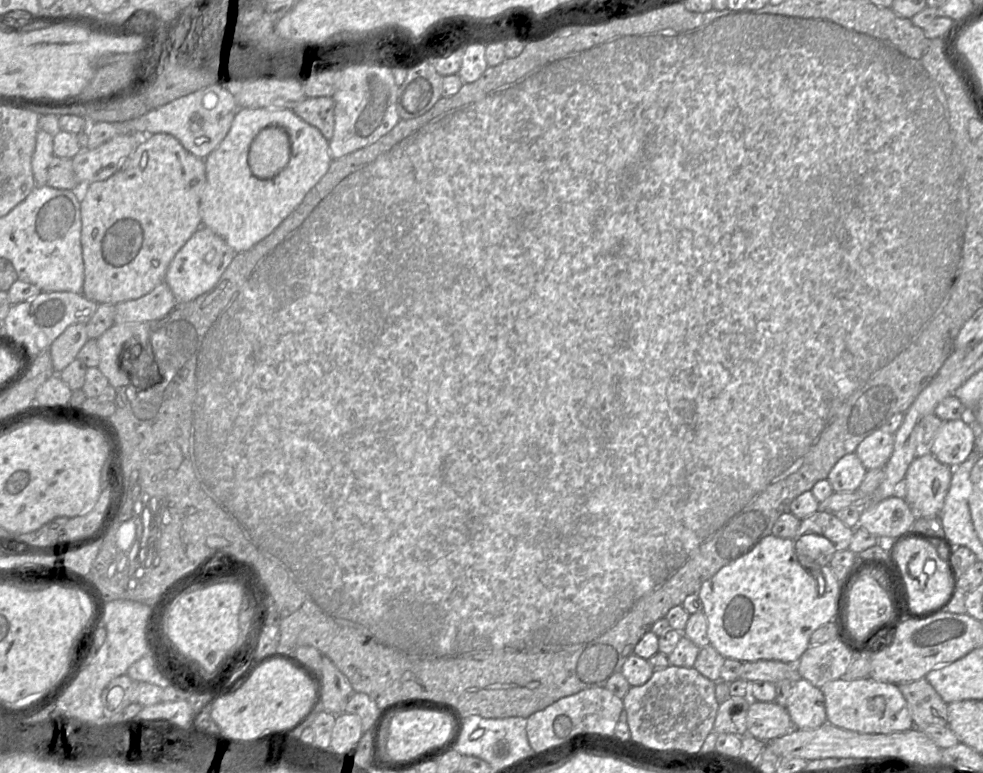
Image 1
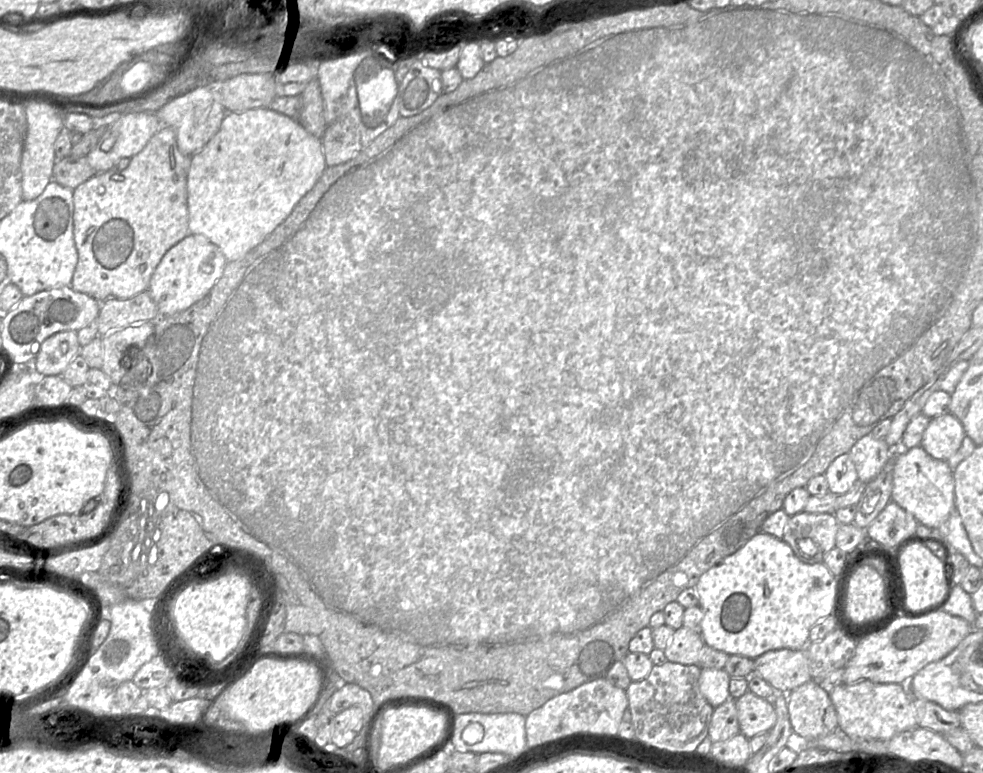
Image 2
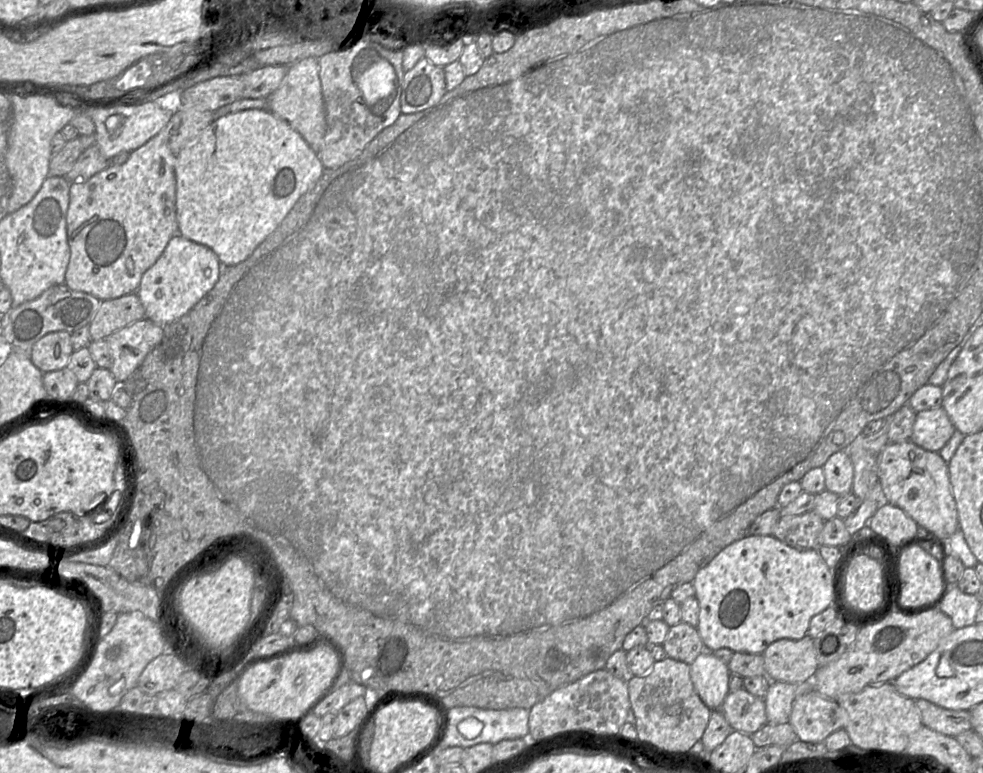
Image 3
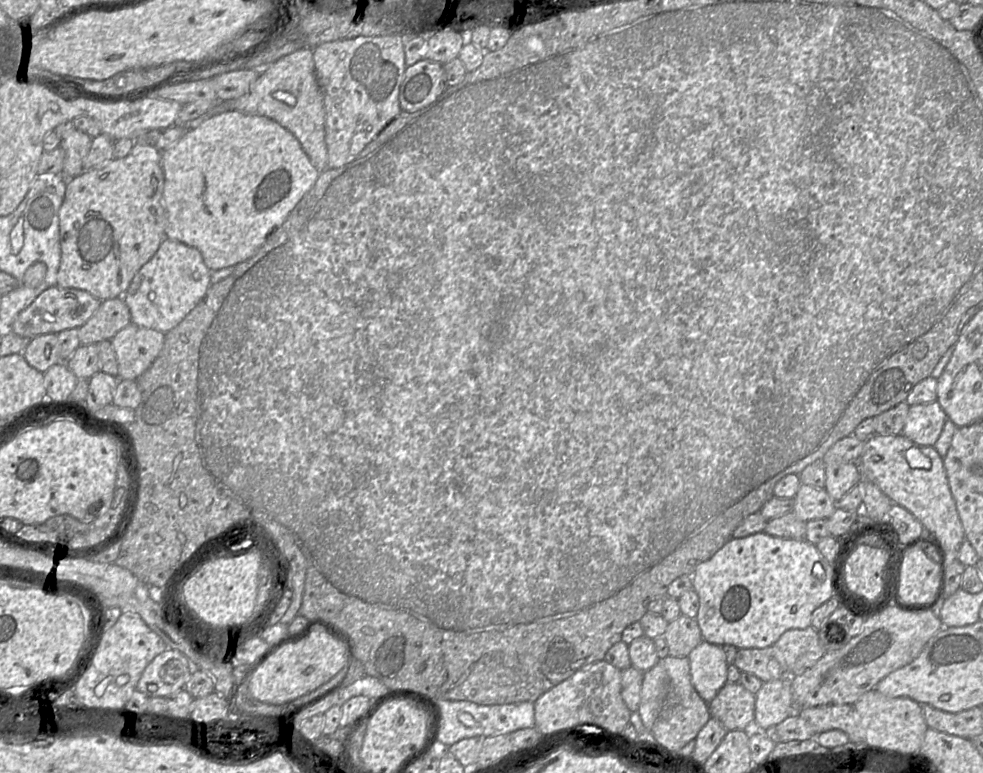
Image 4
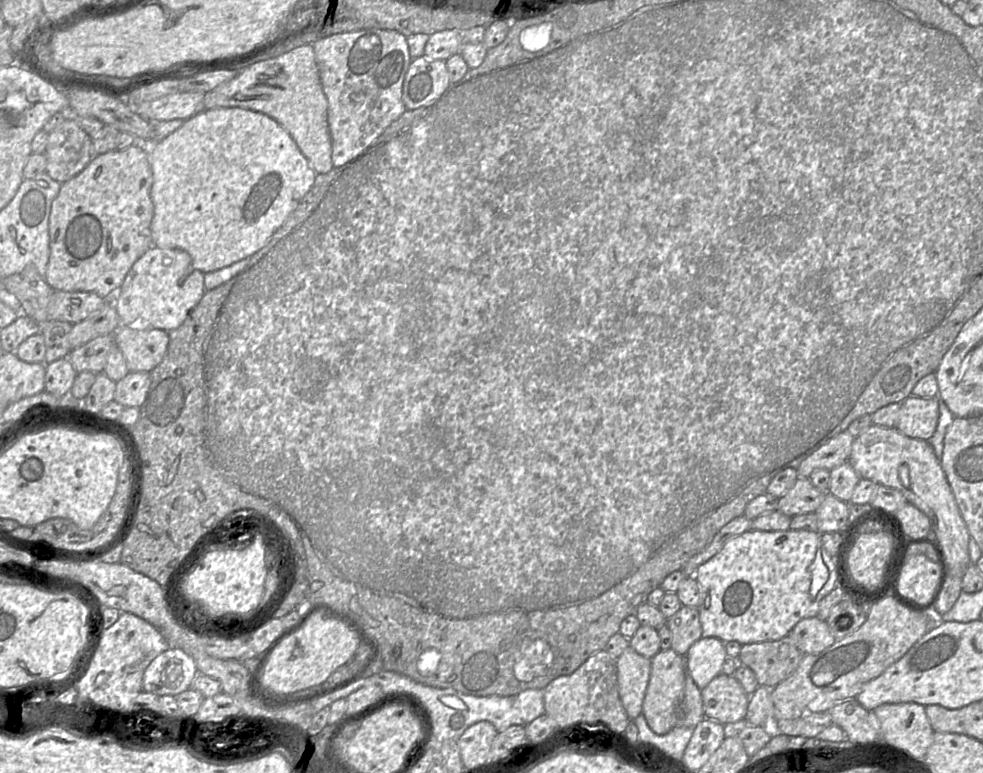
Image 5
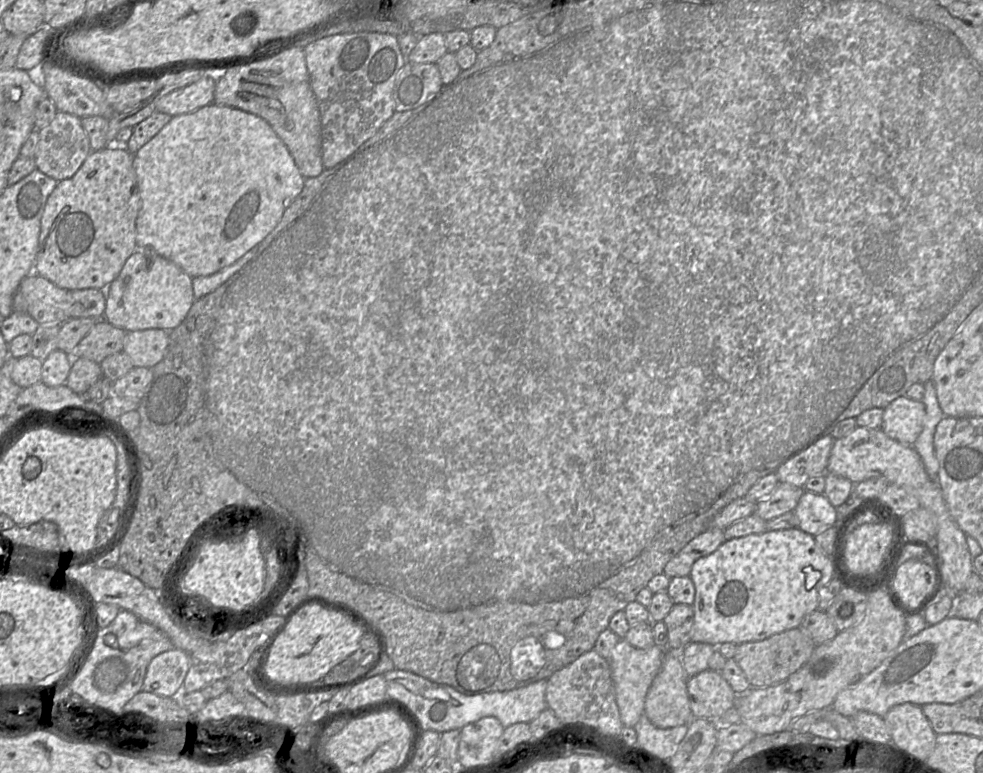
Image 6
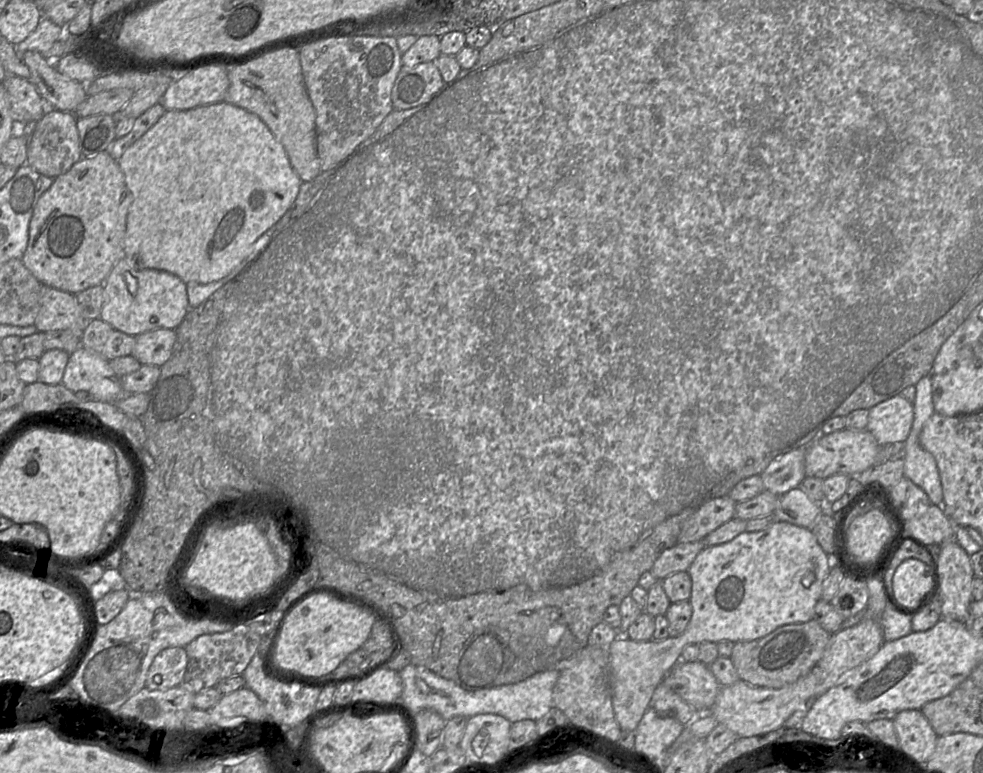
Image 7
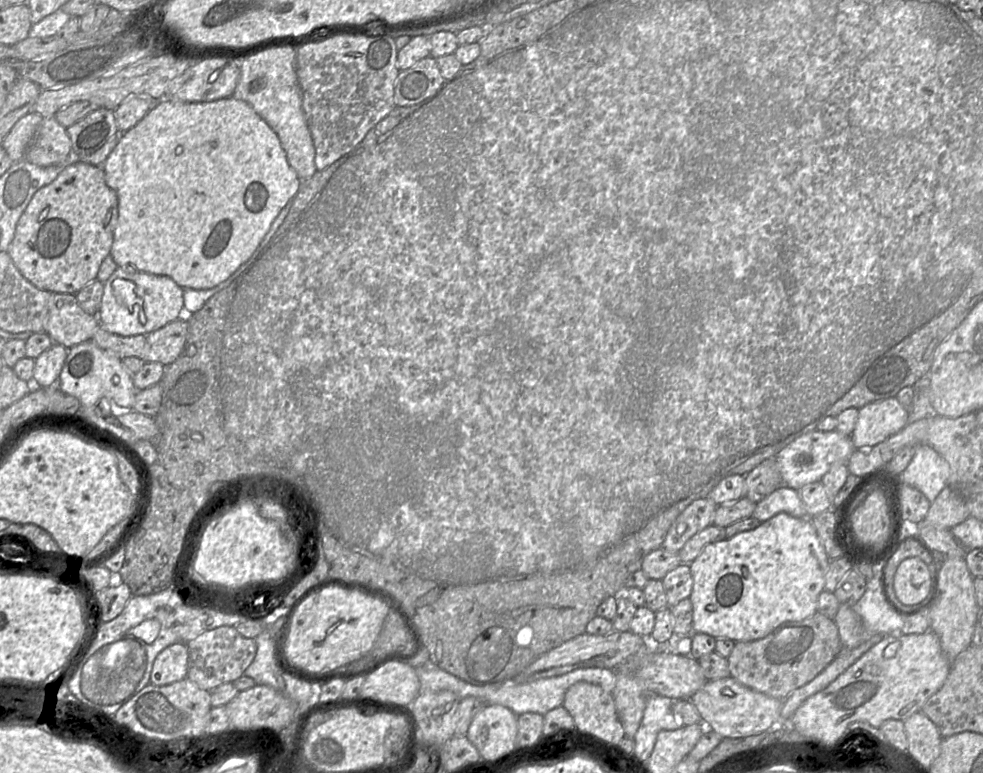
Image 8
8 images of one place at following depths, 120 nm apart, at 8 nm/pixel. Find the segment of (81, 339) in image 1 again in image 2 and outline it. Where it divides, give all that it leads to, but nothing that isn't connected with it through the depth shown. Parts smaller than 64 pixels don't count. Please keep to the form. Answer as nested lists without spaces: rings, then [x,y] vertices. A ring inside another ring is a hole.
[[[77,331],[55,333],[41,344],[31,368],[36,377],[62,375],[80,348]]]

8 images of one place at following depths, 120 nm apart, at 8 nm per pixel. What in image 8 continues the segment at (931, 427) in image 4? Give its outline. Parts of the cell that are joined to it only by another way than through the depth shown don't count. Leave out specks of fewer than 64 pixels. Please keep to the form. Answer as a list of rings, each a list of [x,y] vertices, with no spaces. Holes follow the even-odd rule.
[[[896,397],[869,403],[858,410],[850,436],[854,449],[871,448],[908,424],[908,409]]]

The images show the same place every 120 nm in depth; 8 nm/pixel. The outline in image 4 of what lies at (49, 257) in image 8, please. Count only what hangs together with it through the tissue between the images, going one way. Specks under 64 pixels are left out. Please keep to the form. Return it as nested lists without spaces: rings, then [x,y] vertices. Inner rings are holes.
[[[134,141],[130,153],[124,158],[113,158],[90,170],[84,170],[73,179],[67,179],[67,186],[63,203],[59,209],[59,239],[61,247],[61,261],[57,274],[57,285],[62,288],[75,288],[88,292],[100,301],[121,298],[128,289],[135,274],[157,252],[160,244],[166,238],[167,214],[163,200],[164,173],[161,161],[161,151],[154,146]]]

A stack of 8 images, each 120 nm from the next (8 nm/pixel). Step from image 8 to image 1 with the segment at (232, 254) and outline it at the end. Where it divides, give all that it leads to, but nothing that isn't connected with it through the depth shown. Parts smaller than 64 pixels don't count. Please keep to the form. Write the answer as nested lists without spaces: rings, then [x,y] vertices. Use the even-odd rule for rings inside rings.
[[[239,108],[231,128],[219,144],[205,159],[206,184],[200,200],[202,226],[206,226],[222,237],[235,252],[251,249],[266,238],[302,202],[305,195],[327,172],[333,158],[329,151],[329,141],[314,126],[301,119],[291,109]],[[270,126],[284,128],[290,135],[292,154],[286,167],[274,178],[259,179],[253,175],[248,155],[252,141],[258,133]]]

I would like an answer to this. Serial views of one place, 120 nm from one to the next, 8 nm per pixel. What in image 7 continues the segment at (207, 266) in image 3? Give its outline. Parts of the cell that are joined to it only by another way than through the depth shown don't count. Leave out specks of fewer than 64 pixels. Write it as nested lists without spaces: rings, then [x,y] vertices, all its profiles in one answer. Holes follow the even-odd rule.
[[[124,256],[119,260],[103,286],[104,305],[100,319],[130,336],[155,329],[175,330],[190,309],[186,284],[180,278],[165,271],[141,267],[132,257]]]

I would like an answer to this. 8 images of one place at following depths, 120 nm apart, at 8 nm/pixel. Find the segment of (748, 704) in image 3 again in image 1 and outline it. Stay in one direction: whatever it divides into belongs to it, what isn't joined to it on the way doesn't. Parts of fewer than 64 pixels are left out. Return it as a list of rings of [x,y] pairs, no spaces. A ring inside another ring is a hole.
[[[752,701],[747,718],[747,735],[769,742],[789,733],[793,727],[785,707],[775,702]]]

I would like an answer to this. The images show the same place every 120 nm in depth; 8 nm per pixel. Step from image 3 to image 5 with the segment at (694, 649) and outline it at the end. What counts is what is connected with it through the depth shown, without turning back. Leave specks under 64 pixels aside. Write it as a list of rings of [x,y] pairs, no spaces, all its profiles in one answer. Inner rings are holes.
[[[682,606],[666,623],[672,635],[671,649],[686,656],[690,647],[702,638],[699,610],[692,606]]]

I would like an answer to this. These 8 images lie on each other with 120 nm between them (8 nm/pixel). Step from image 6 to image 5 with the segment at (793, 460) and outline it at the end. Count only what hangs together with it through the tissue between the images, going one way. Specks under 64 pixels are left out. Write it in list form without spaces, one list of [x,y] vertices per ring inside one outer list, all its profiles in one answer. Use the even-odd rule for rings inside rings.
[[[841,432],[821,445],[797,468],[799,477],[809,477],[818,469],[831,470],[847,462],[855,437],[847,432]]]

